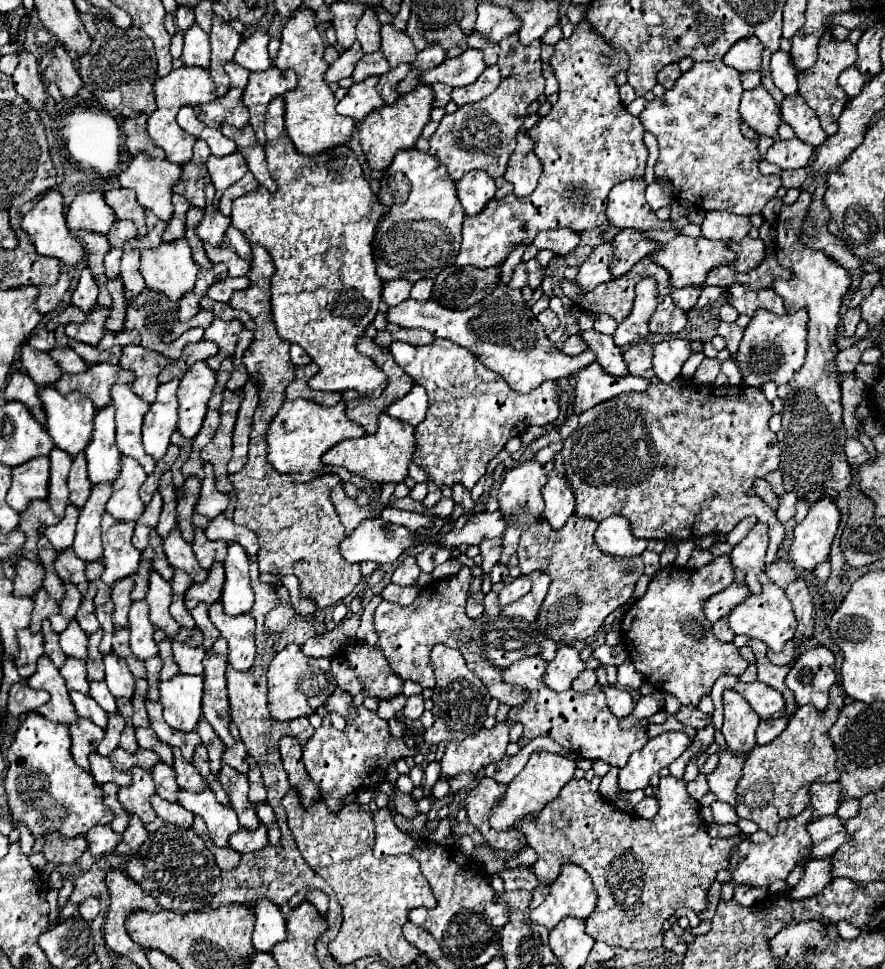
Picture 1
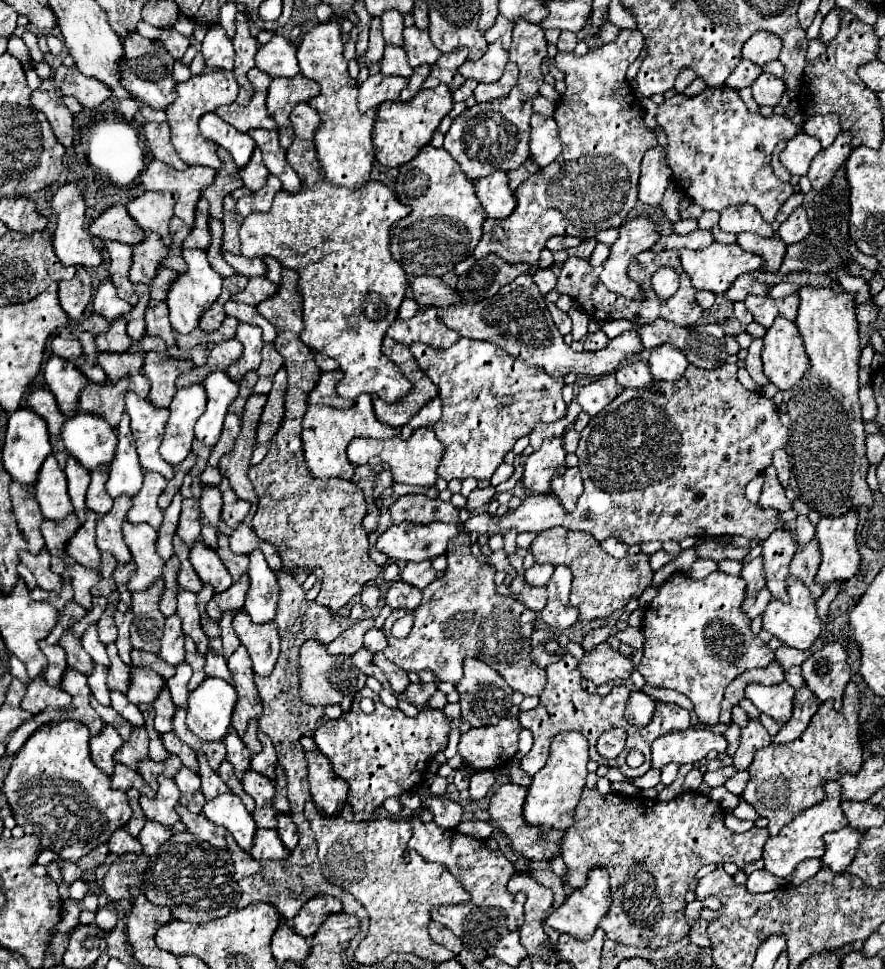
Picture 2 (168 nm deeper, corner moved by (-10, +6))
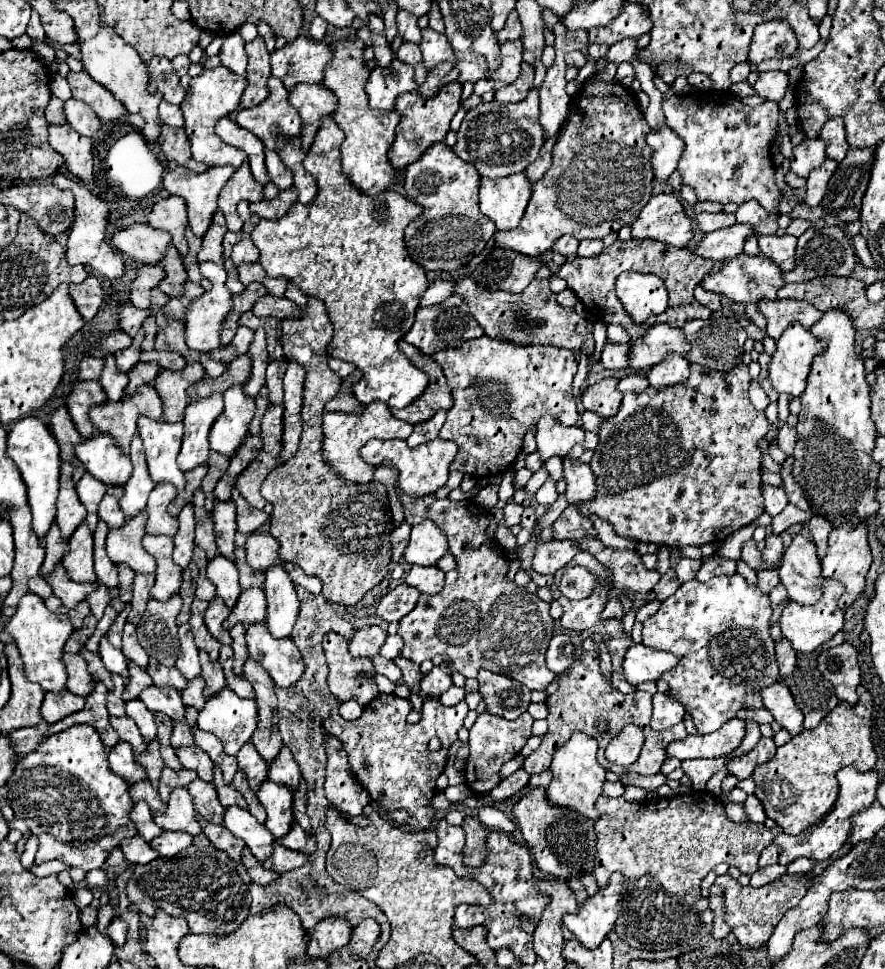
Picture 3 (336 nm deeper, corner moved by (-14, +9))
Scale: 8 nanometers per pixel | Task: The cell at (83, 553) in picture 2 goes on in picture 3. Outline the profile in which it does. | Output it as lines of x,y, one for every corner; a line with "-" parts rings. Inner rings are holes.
98,522
98,528
94,532
94,570
98,580
106,588
116,588
118,586
118,568
116,564
106,556
106,534
108,526
106,522

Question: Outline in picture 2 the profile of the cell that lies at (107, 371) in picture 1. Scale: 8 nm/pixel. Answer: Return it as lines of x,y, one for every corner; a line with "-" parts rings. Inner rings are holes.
142,373
122,377
116,383
112,383
112,381
94,383
94,381
90,381
80,393
78,409
86,411
86,413
102,415
110,423
110,427
116,429
118,419
124,413
124,393
126,391
134,391
134,393
142,395
144,399
148,399
150,381

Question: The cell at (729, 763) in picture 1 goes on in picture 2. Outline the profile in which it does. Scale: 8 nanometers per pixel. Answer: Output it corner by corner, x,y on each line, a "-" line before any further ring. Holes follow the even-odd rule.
736,771
730,779
726,779
724,787
726,787
728,791
732,791
732,793
740,795
740,793
744,791
746,783
748,783
748,771

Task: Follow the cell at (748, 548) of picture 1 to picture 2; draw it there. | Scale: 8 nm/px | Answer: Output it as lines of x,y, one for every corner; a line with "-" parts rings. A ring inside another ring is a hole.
776,529
762,543
766,589
772,593
774,599
780,599
784,603
788,601
784,581
788,577
788,565
792,555
794,555
794,537
788,529

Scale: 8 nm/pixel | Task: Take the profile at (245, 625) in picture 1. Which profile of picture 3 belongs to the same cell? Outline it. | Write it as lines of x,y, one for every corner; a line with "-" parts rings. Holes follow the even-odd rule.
252,624
246,632
246,642
250,658
270,672
276,686
288,688
302,678
306,664
290,638
276,640
270,636
266,624

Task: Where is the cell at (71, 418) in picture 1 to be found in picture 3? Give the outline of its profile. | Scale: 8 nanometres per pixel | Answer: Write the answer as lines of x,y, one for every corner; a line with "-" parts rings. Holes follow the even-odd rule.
96,434
76,446
78,460
94,478
108,486
124,486
132,476
130,456
122,454
108,434

